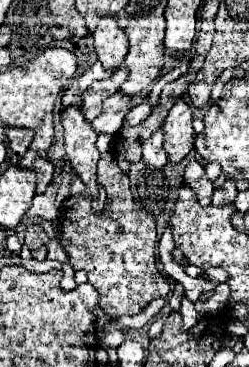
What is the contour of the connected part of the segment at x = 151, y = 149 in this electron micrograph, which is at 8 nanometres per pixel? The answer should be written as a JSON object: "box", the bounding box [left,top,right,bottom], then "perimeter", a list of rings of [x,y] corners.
{"box":[143,129,167,169],"perimeter":[[[161,129],[151,135],[151,139],[143,147],[143,163],[147,169],[161,169],[167,163],[167,155],[163,151],[163,135]]]}

